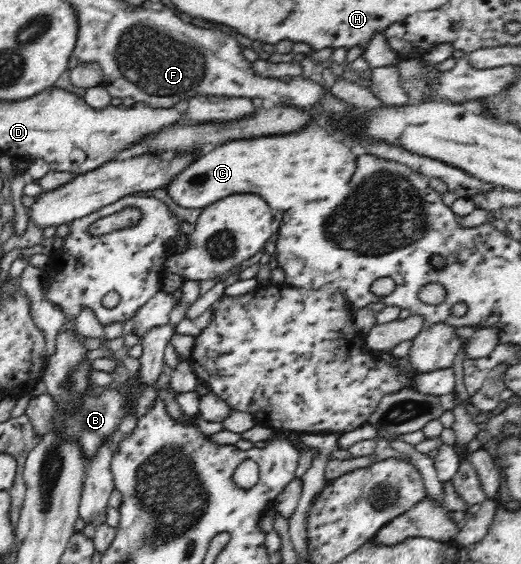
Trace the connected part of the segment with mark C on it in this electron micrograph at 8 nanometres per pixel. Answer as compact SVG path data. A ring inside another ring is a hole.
M307 128L293 136L257 138L245 142L229 142L198 156L162 190L175 204L188 209L205 209L231 194L257 194L275 210L294 209L301 202L321 200L331 190L341 188L355 170L356 156L347 146L329 136L325 129Z

